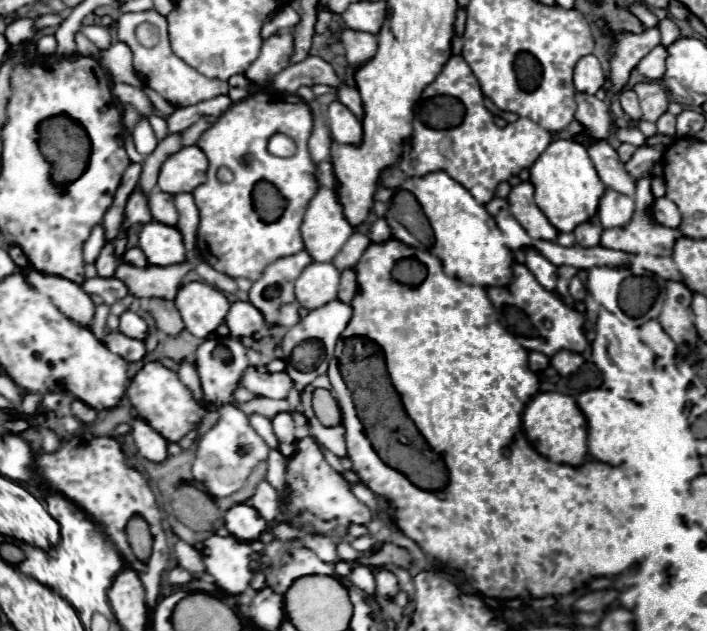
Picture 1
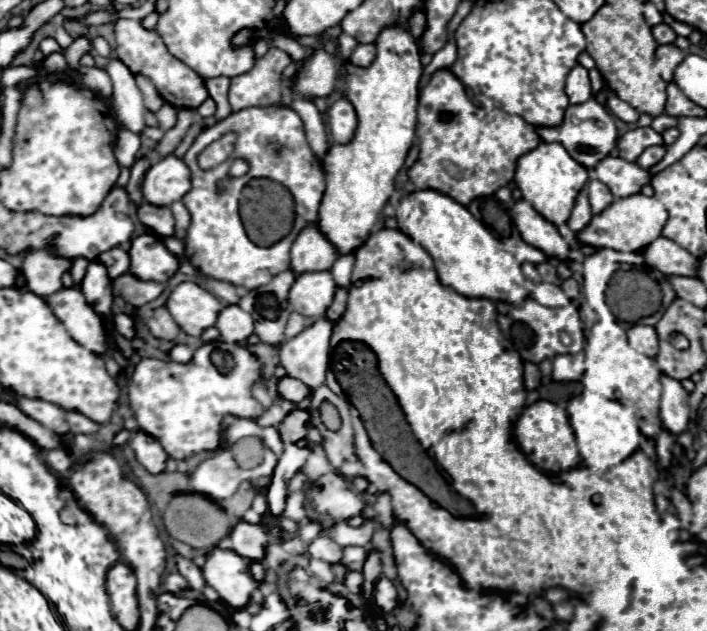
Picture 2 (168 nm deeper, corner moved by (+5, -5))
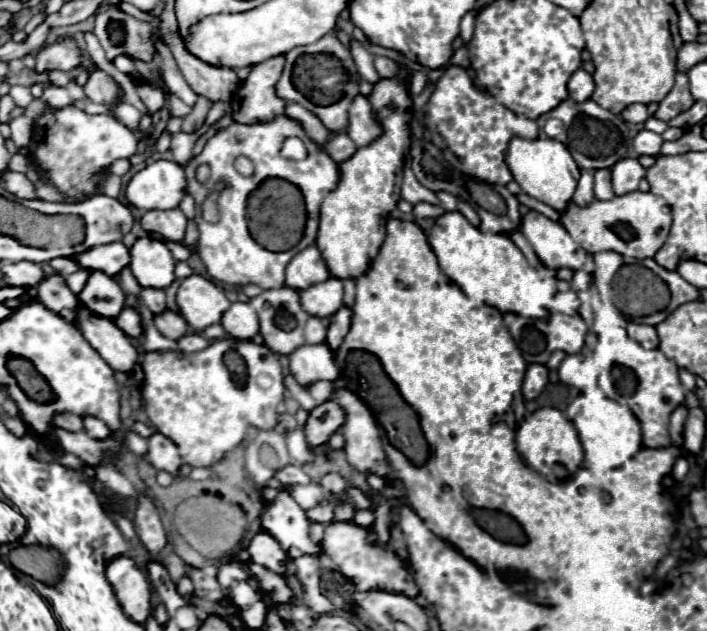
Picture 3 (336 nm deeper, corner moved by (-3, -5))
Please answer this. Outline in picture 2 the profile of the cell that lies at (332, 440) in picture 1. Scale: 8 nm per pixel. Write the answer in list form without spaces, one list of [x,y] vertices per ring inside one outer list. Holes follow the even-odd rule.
[[[323,384],[318,387],[317,390],[313,390],[313,394],[311,394],[311,408],[309,408],[309,412],[313,412],[315,418],[317,418],[317,410],[319,410],[321,402],[325,401],[329,401],[337,407],[342,424],[337,432],[333,432],[333,430],[327,430],[325,426],[321,426],[321,424],[317,422],[317,428],[319,428],[319,432],[323,434],[323,444],[321,444],[321,446],[323,446],[323,450],[327,452],[329,462],[335,466],[335,470],[337,470],[339,474],[343,474],[343,476],[347,476],[347,478],[357,478],[357,476],[363,474],[363,466],[359,464],[359,458],[355,456],[355,434],[353,434],[353,423],[351,423],[352,419],[350,415],[351,404],[347,399],[343,399],[336,394],[333,394],[333,392]]]

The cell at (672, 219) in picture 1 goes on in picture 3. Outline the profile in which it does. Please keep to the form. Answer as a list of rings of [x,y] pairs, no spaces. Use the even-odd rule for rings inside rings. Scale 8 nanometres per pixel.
[[[631,192],[625,196],[615,196],[607,202],[601,200],[593,200],[589,206],[579,208],[575,204],[569,206],[569,210],[565,210],[565,214],[561,214],[561,226],[565,226],[569,230],[569,234],[589,252],[589,250],[613,250],[617,254],[625,254],[625,256],[633,256],[633,258],[649,258],[655,256],[657,250],[663,246],[669,228],[671,228],[671,210],[669,206],[661,206],[657,202],[657,198],[651,192]],[[617,224],[629,224],[629,228],[633,228],[635,236],[633,240],[623,240],[617,232],[615,226]]]

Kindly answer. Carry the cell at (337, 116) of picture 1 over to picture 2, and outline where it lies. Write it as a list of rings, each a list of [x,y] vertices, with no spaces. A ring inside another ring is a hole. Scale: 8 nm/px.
[[[343,96],[339,98],[327,112],[327,124],[329,134],[335,144],[345,144],[353,138],[357,128],[357,116],[353,114],[353,106],[349,106],[349,100]]]

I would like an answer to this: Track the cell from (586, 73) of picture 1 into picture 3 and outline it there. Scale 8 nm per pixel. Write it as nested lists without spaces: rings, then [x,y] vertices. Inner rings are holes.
[[[583,68],[575,70],[571,80],[569,80],[569,96],[575,100],[575,102],[585,102],[591,98],[593,90],[595,90],[595,82],[593,82],[593,76],[589,72],[585,72]]]

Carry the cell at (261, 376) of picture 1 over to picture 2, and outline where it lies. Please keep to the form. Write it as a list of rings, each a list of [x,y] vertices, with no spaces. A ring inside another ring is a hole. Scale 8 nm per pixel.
[[[285,376],[279,380],[279,394],[289,400],[289,402],[303,402],[305,398],[309,398],[311,394],[311,388],[305,386],[303,382],[299,382],[297,378],[291,378],[291,376]]]

